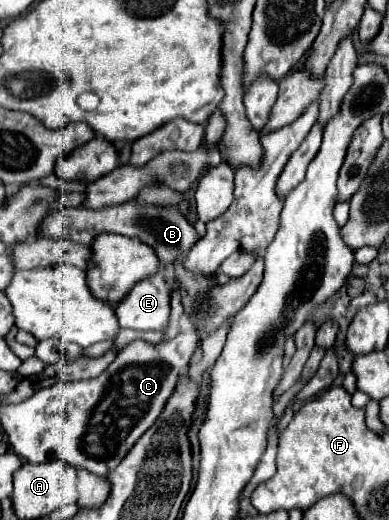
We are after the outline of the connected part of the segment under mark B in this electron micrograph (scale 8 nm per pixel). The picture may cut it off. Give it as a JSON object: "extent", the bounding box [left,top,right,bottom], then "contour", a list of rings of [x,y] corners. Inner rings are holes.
{"extent":[41,201,199,265],"contour":[[[127,201],[127,203],[119,203],[119,205],[107,205],[101,209],[59,209],[57,213],[53,213],[53,217],[49,217],[49,221],[45,221],[45,225],[41,227],[41,235],[49,235],[49,237],[65,237],[69,241],[77,241],[77,243],[85,243],[91,245],[93,237],[99,233],[119,233],[125,237],[135,237],[141,243],[149,245],[159,261],[163,265],[175,263],[177,259],[185,257],[191,247],[197,243],[199,233],[193,227],[193,223],[181,213],[181,209],[177,205],[145,205],[139,201]]]}

